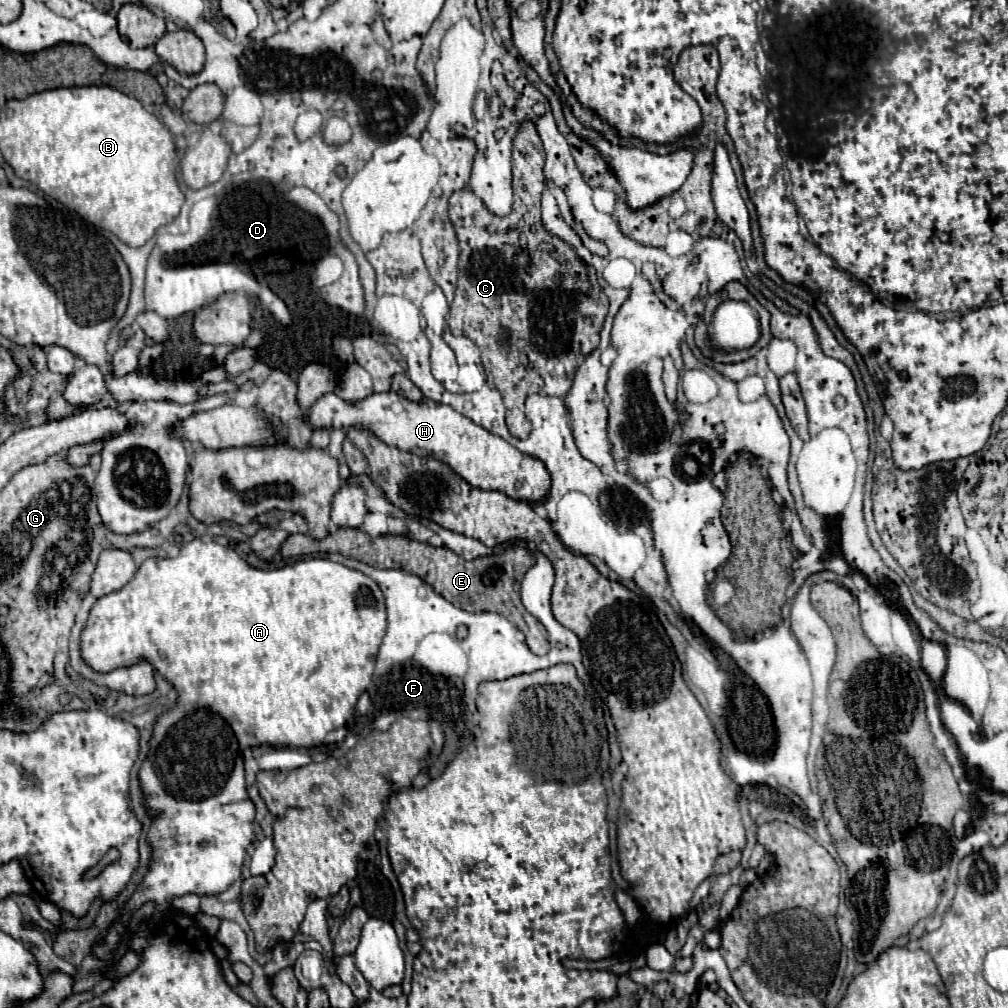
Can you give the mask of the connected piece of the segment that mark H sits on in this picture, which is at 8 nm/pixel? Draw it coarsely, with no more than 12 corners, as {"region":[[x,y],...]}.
{"region":[[390,390],[348,404],[330,392],[312,428],[370,428],[434,456],[470,486],[544,502],[552,480],[454,408]]}

